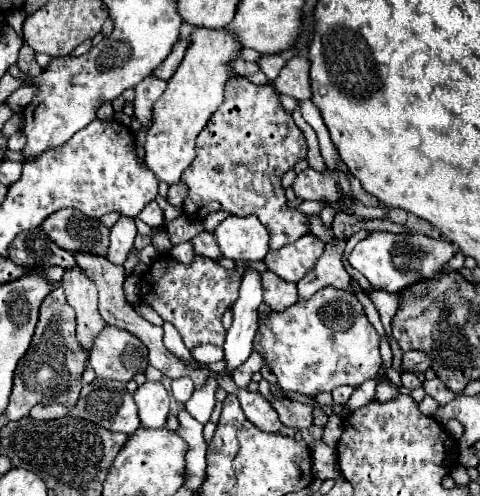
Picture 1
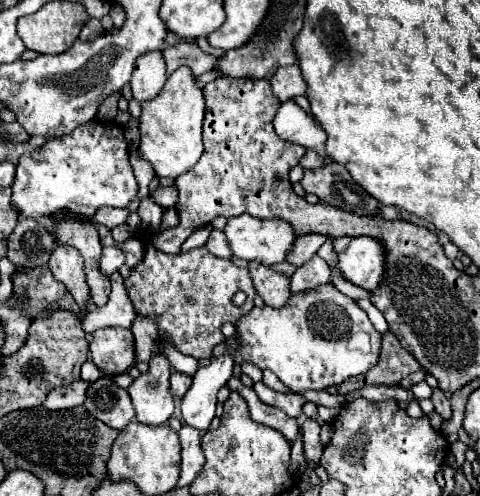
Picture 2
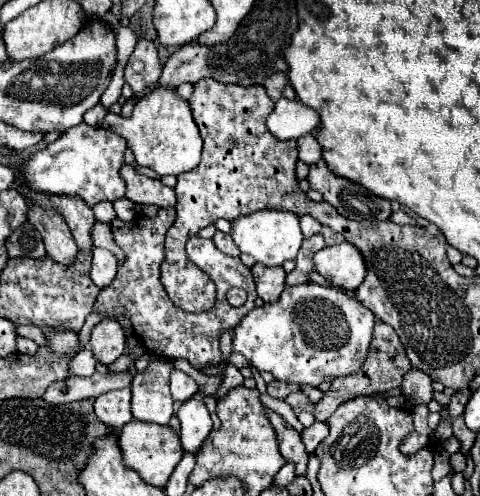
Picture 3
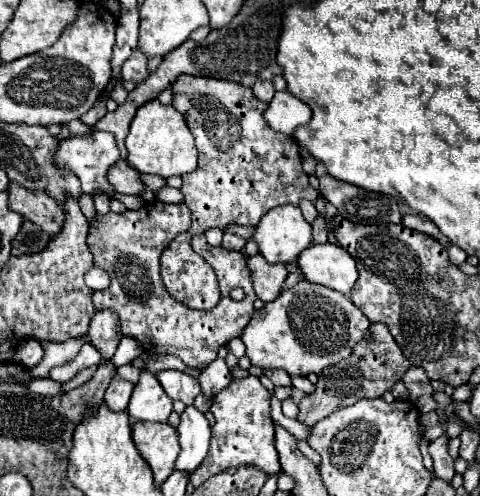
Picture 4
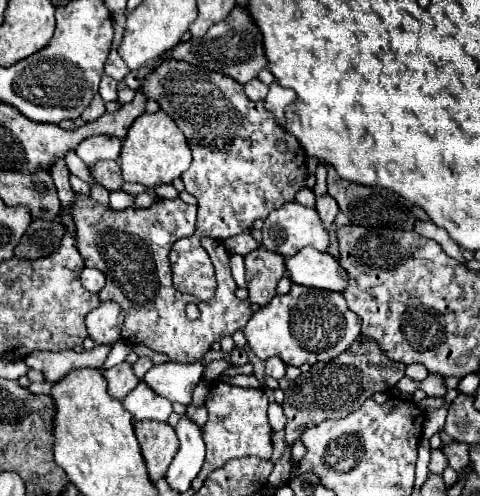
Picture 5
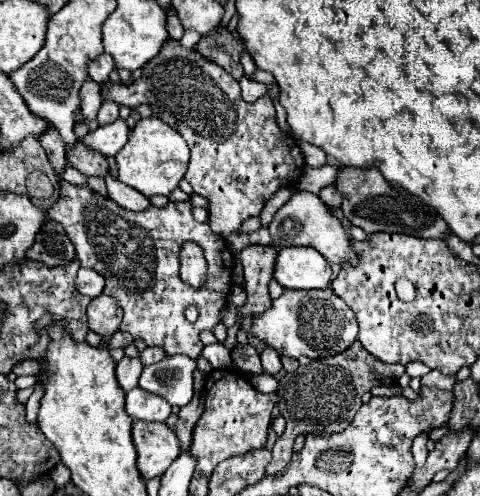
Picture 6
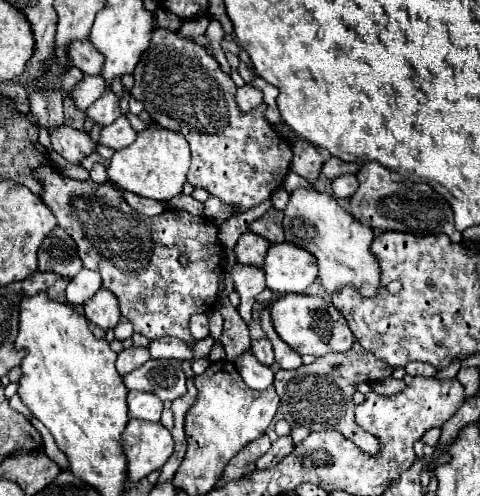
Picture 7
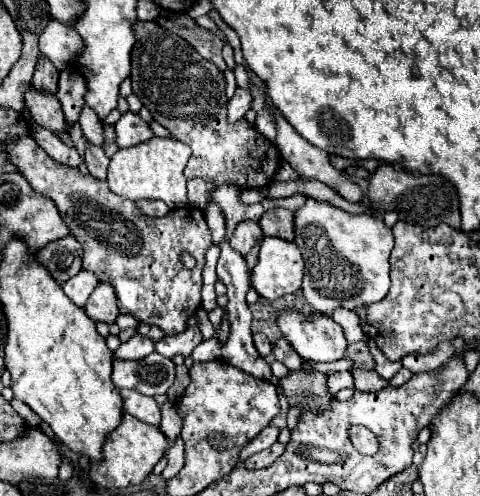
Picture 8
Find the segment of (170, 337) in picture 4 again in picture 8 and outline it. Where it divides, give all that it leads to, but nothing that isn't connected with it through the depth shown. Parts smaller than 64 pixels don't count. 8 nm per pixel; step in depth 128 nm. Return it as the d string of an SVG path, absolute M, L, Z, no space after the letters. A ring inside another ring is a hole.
M32 136L14 138L2 146L8 160L30 186L56 202L66 224L72 228L72 236L82 244L84 268L94 272L100 282L114 286L120 312L126 314L128 310L138 320L156 324L166 334L186 330L186 320L200 306L204 254L212 246L204 214L194 206L184 206L170 210L164 218L150 218L132 200L110 192L104 180L90 174L84 176L78 168L50 158ZM182 252L194 256L196 266L192 270L180 264Z

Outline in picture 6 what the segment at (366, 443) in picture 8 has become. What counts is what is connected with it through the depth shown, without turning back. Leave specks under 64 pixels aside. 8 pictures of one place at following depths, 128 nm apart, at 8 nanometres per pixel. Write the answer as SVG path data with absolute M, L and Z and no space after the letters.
M358 340L348 350L336 356L312 360L312 364L308 366L298 366L294 372L286 372L284 378L278 382L276 392L280 414L286 418L286 430L272 448L272 460L266 466L266 474L276 474L290 462L292 444L298 434L342 432L362 406L362 394L374 386L394 386L394 380L398 380L402 372L404 366L384 364L372 354L364 352L364 346Z

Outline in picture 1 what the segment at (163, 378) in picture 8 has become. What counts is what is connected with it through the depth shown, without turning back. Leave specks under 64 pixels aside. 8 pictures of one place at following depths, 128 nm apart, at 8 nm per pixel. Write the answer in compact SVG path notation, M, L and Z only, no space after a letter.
M188 376L172 380L172 394L178 402L186 402L188 396L192 394L192 388L194 388L194 382Z

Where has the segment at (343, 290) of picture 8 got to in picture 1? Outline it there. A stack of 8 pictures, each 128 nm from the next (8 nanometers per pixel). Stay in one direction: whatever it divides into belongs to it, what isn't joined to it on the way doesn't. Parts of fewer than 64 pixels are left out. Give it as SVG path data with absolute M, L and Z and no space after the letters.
M228 216L214 236L222 254L236 262L260 262L270 250L268 228L256 216Z

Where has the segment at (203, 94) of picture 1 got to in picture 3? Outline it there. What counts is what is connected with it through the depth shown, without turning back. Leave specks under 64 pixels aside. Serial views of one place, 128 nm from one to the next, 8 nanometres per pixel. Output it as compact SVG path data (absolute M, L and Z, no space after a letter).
M156 88L154 92L138 100L130 118L120 118L108 112L100 126L126 138L126 144L132 150L136 162L140 166L152 168L154 172L158 172L158 176L168 176L168 174L178 176L182 172L194 170L200 164L200 152L202 152L200 132L192 120L188 102L178 98L174 88Z

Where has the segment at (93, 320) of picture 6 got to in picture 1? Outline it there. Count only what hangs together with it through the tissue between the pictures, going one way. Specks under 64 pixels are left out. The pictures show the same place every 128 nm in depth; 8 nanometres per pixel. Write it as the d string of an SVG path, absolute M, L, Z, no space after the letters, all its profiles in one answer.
M106 326L92 344L90 366L98 378L128 382L148 366L148 348L134 334Z

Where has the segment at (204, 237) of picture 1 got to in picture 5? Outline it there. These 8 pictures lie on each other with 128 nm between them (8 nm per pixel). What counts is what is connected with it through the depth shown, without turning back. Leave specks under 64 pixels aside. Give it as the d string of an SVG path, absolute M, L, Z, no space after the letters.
M242 232L240 236L232 236L224 240L224 246L228 248L230 254L240 254L240 256L246 256L248 252L260 248L260 244L250 236L250 232Z

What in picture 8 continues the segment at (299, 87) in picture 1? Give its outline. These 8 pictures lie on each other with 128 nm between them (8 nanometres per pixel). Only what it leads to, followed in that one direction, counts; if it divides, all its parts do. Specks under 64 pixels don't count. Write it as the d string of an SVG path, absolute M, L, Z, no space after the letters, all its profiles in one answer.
M236 88L234 98L228 102L228 122L230 124L238 122L250 110L250 102L252 102L252 94L248 90Z

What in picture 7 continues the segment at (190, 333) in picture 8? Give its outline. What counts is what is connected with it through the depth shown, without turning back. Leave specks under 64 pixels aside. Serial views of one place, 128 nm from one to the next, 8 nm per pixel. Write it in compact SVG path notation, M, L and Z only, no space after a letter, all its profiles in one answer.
M158 338L150 342L150 358L194 360L194 348L180 338Z

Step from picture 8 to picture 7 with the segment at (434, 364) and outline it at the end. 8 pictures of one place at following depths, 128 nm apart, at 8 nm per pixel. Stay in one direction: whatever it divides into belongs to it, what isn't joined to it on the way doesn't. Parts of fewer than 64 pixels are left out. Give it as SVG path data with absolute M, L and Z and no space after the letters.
M408 362L404 368L410 376L426 376L426 378L438 372L438 368L432 368L432 364L426 364L426 362Z

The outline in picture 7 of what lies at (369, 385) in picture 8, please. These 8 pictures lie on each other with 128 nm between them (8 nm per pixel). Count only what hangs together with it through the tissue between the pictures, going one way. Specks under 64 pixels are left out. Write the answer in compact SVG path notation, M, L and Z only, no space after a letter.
M396 378L378 380L378 382L372 382L370 386L372 386L372 390L374 390L376 394L384 394L384 396L392 396L392 394L396 394L396 392L400 392L400 390L406 388L404 380L396 380Z

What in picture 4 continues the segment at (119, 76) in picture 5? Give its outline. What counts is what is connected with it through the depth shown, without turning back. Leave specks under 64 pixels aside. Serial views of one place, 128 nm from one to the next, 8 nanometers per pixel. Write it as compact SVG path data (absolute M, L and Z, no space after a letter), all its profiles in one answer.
M134 50L132 56L122 64L122 82L132 80L132 82L138 84L140 80L144 80L144 76L148 76L146 62L148 62L148 58L144 58L142 52Z

